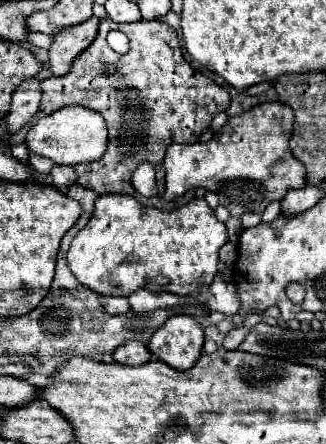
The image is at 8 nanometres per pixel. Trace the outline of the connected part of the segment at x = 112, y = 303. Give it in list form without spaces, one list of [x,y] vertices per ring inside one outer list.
[[[100,296],[100,304],[110,314],[128,314],[130,312],[128,298],[122,298],[122,296]]]

